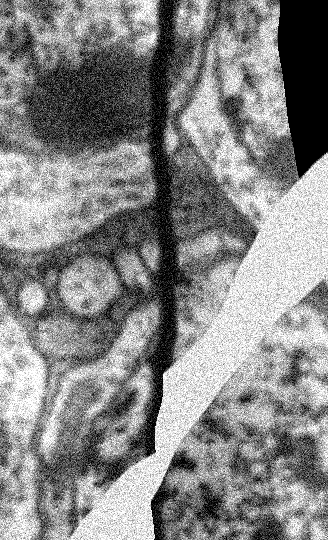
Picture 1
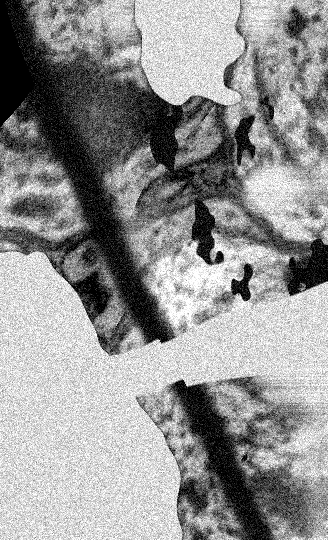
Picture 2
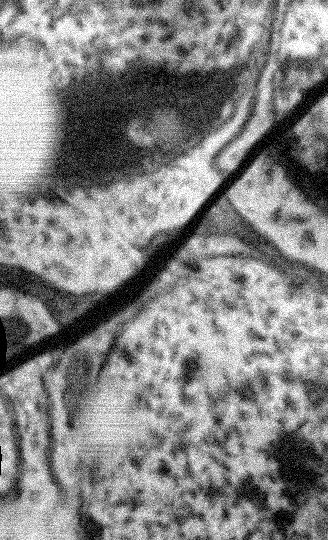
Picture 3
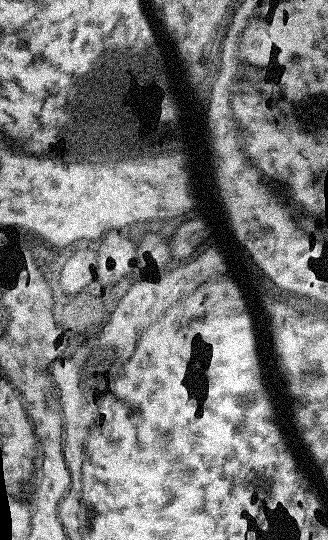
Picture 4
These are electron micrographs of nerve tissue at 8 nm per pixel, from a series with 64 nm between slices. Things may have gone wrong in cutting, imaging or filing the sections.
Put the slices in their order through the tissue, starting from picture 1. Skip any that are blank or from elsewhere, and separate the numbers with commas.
1, 3, 4, 2

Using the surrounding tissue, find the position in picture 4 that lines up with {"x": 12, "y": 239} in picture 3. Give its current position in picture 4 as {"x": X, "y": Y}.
{"x": 17, "y": 198}

